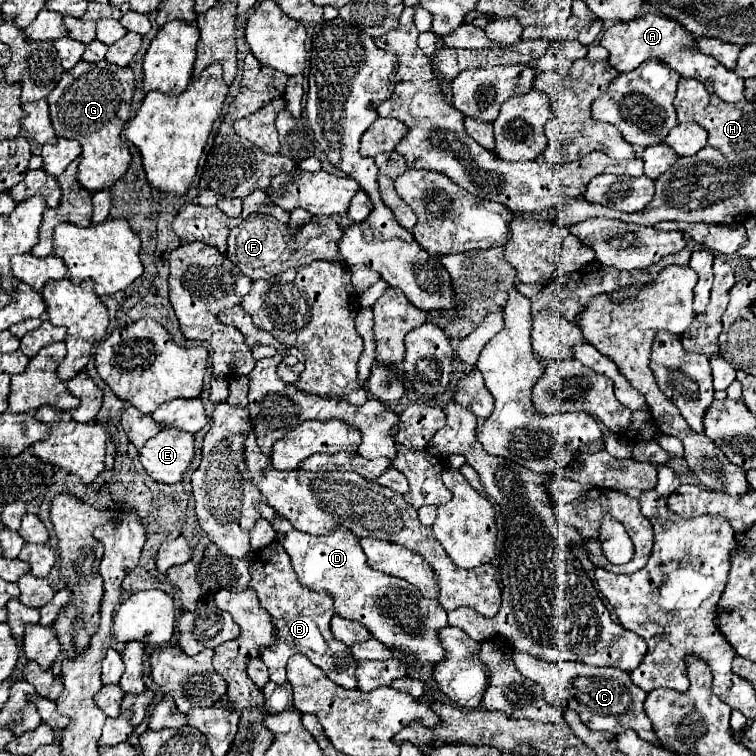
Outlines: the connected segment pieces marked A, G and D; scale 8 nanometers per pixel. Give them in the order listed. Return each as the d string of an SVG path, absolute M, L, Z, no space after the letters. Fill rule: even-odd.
M646 14L628 22L616 22L612 28L608 28L600 40L600 44L610 52L608 64L612 64L618 72L632 72L638 68L644 60L656 58L674 68L682 78L696 78L696 80L712 80L716 94L726 102L740 102L744 100L744 80L736 76L736 72L726 70L716 58L702 54L696 48L696 38L692 38L682 24L676 20L670 20L660 14Z
M106 60L102 62L80 62L76 68L70 72L64 72L56 88L48 96L50 104L50 118L52 118L52 128L56 136L60 138L72 138L78 140L82 146L82 160L78 164L78 182L84 190L88 192L100 192L110 188L126 170L130 164L130 152L126 142L122 140L122 128L130 120L130 102L134 94L134 74L130 68L120 68L114 66Z
M276 516L272 526L276 530L276 540L290 556L300 584L314 592L330 592L336 614L362 622L376 640L416 656L420 664L434 666L436 662L444 660L438 628L448 626L446 610L438 600L424 598L416 586L370 568L360 548L360 540L352 536L352 532L336 528L336 532L330 532L328 536L312 536L292 528L292 524L282 516Z

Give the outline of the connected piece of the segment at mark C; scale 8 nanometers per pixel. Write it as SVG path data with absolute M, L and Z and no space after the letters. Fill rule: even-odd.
M514 652L516 668L530 680L542 686L544 700L552 706L562 706L576 710L580 720L592 730L604 730L610 734L620 734L624 730L634 730L642 740L654 746L662 746L652 732L652 724L644 712L646 692L632 684L630 674L618 668L602 668L602 666L586 666L580 662L544 662L524 652Z

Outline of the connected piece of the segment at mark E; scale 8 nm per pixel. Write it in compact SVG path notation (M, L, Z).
M162 428L140 450L140 464L154 482L174 484L194 458L194 436L178 428Z

